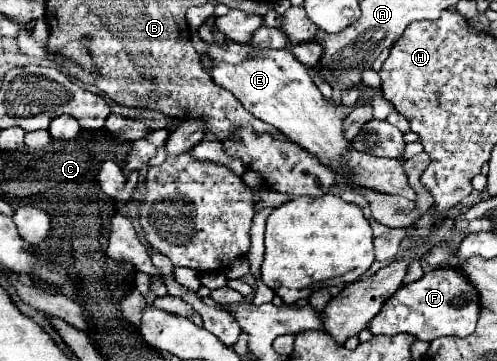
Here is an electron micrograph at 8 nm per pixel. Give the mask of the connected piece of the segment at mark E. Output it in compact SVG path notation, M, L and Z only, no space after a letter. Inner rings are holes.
M236 41L204 45L210 59L208 73L216 85L230 91L254 117L274 125L294 143L316 153L324 165L340 165L340 155L350 147L342 133L342 121L352 107L326 101L314 85L308 67L298 63L288 49L256 49L256 45L236 45Z

